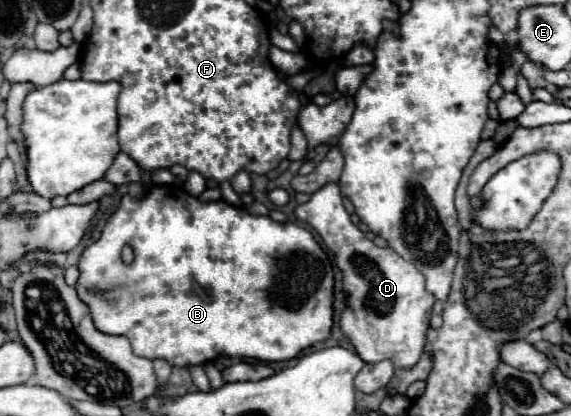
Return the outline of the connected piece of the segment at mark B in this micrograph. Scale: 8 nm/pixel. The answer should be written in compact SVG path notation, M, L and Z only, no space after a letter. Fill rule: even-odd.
M154 185L144 193L142 199L134 199L126 193L118 209L106 219L100 239L82 251L78 269L80 269L80 277L74 289L78 293L78 299L90 309L96 331L104 335L128 337L132 343L132 351L138 357L166 359L170 365L176 365L176 367L190 367L190 365L204 367L206 363L218 357L238 357L238 359L250 357L250 359L260 359L260 361L286 361L286 359L294 359L302 349L310 347L312 343L326 341L330 337L332 315L334 315L334 309L332 309L334 273L332 273L332 265L326 253L320 249L320 245L316 243L310 231L302 229L296 223L278 223L264 215L252 215L246 209L226 203L224 199L200 201L198 197L192 197L190 193L186 193L184 189L176 185ZM126 245L130 245L134 251L134 261L130 265L122 261L122 249Z

